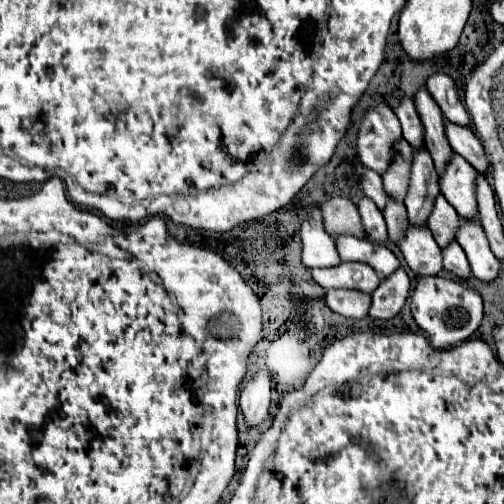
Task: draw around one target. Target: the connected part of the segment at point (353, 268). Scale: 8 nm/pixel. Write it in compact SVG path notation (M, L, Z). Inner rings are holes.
M340 262L332 268L314 268L312 278L322 288L356 288L372 294L380 284L380 276L372 266L362 262Z

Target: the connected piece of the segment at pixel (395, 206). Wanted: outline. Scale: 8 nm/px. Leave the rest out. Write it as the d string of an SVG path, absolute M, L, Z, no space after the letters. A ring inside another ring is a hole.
M388 198L388 204L386 204L382 214L384 214L386 224L388 224L388 236L392 242L396 242L396 238L400 238L400 234L404 234L404 226L408 226L404 202Z

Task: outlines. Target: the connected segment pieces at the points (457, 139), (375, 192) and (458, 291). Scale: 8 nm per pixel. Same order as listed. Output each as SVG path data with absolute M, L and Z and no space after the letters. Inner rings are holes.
M444 120L444 128L446 128L446 138L448 138L452 150L456 154L460 154L462 158L466 158L480 174L486 174L488 158L486 158L486 152L482 148L482 142L478 140L478 136L468 126L458 126L450 120Z
M364 168L362 172L362 190L364 194L376 202L376 206L382 210L384 208L384 198L386 198L386 192L382 188L382 182L380 182L380 174L370 170L370 168Z
M420 276L412 292L412 316L428 332L434 348L450 348L470 338L482 322L482 296L462 280L442 276Z

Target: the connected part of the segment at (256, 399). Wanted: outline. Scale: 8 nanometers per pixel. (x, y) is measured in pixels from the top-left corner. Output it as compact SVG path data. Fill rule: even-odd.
M260 364L256 374L244 382L244 388L240 394L240 410L248 426L258 426L268 416L270 390L272 390L270 372L266 370L264 364Z

